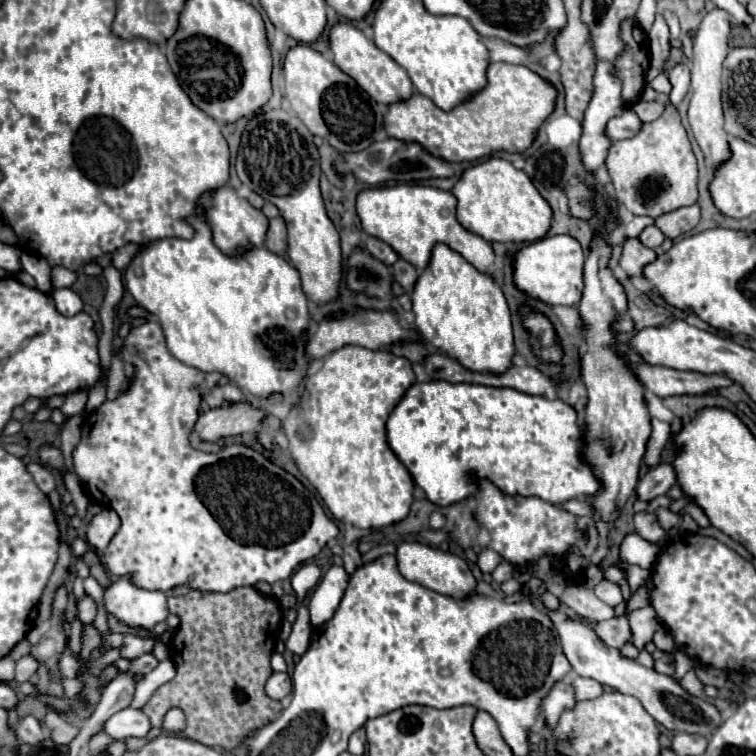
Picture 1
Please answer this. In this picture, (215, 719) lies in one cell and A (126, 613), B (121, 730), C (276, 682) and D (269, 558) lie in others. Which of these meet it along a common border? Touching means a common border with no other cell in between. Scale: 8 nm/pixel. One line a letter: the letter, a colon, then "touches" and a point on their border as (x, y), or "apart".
A: touches (167, 605)
B: touches (147, 716)
C: touches (267, 693)
D: touches (219, 591)

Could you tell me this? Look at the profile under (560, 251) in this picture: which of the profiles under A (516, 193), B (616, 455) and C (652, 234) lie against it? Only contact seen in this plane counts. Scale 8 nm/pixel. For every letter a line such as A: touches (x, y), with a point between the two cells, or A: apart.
A: touches (535, 239)
B: touches (583, 281)
C: apart

